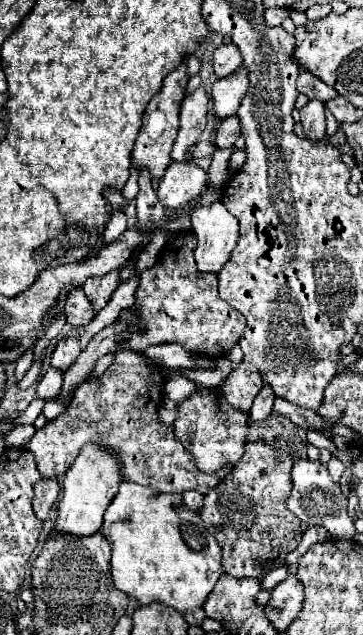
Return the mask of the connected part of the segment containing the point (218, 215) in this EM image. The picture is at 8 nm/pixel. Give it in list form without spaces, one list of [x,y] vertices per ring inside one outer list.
[[[216,201],[210,209],[196,209],[192,213],[192,229],[198,237],[198,247],[194,249],[198,273],[218,275],[238,243],[238,223]]]

